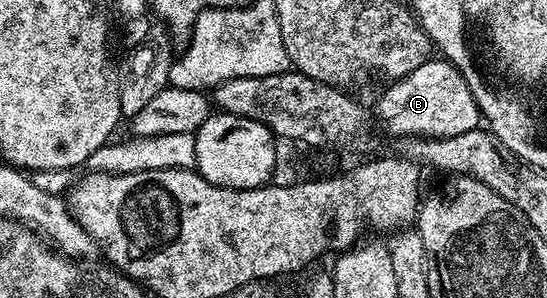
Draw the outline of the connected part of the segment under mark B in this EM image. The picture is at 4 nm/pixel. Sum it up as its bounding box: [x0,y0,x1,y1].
[375,59,483,139]

